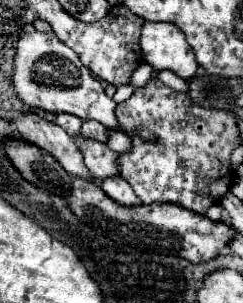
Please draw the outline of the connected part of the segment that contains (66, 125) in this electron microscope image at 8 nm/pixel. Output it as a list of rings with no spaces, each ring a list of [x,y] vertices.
[[[58,113],[54,119],[56,125],[60,125],[68,135],[78,135],[82,129],[82,119],[80,117],[64,117],[64,113]]]

